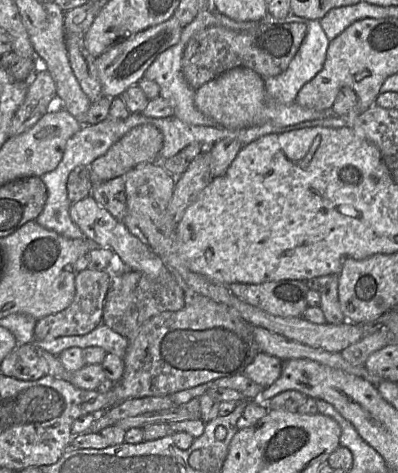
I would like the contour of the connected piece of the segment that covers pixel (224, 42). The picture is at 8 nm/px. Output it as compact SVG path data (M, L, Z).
M302 23L260 25L247 31L236 31L221 26L208 27L193 35L182 58L182 72L195 90L219 75L236 67L246 67L262 78L282 74L298 52L307 33Z

